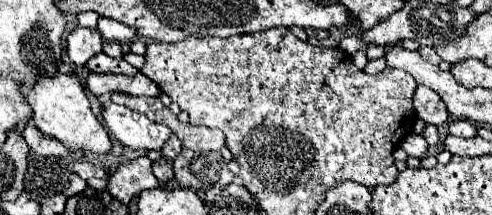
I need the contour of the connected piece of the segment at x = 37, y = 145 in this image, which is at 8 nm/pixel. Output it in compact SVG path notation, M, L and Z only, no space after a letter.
M31 120L25 124L23 138L31 146L31 150L37 152L39 156L55 156L55 158L57 156L69 156L69 150L57 138L51 138L51 136L39 132L39 128Z

